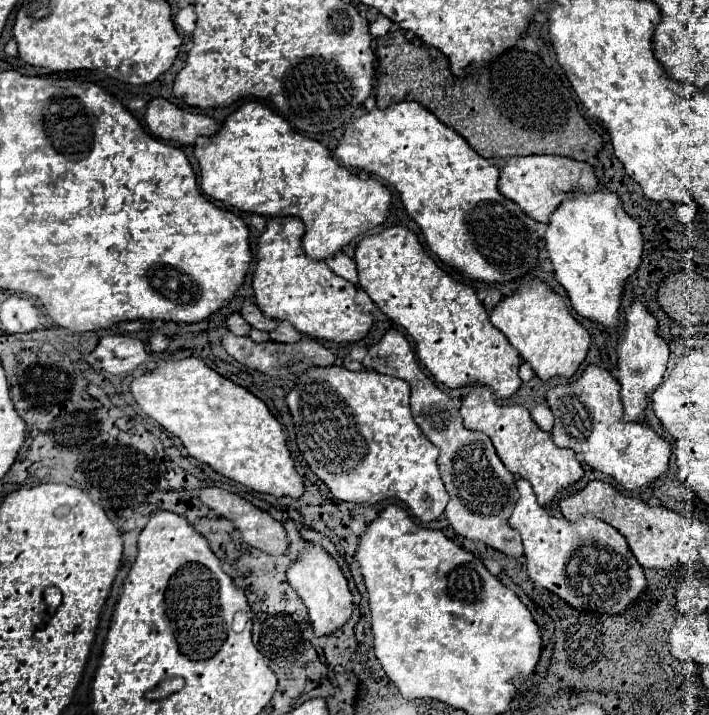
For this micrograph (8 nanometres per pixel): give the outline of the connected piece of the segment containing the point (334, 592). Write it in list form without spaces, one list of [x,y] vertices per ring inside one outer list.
[[[304,542],[304,544],[306,546],[300,550],[298,558],[288,566],[286,578],[288,578],[288,584],[300,594],[300,598],[308,608],[314,634],[316,636],[332,634],[352,614],[352,594],[348,590],[348,580],[344,578],[338,562],[320,544],[314,544],[314,542]]]

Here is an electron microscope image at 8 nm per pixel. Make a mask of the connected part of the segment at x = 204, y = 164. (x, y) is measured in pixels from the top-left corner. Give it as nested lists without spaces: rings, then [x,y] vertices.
[[[246,102],[234,110],[214,136],[198,136],[194,144],[194,156],[200,164],[202,190],[228,206],[244,212],[262,214],[266,218],[284,214],[296,216],[304,222],[306,232],[302,236],[302,248],[308,258],[326,260],[358,234],[382,224],[390,210],[390,192],[376,178],[360,178],[352,170],[334,160],[324,144],[300,134],[280,114],[260,102]]]

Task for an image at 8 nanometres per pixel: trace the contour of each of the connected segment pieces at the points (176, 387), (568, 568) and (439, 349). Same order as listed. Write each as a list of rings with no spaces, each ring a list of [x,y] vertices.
[[[190,356],[182,360],[168,360],[160,362],[154,370],[142,374],[140,378],[134,378],[130,384],[130,392],[136,400],[136,404],[154,418],[160,426],[164,426],[168,432],[178,436],[188,450],[188,454],[208,466],[212,466],[218,474],[236,480],[250,490],[272,494],[272,496],[292,496],[298,498],[304,492],[302,478],[294,470],[292,456],[286,448],[286,438],[282,434],[282,426],[278,420],[270,414],[268,406],[250,394],[246,388],[234,384],[232,380],[220,376],[212,368],[208,368],[202,360]]]
[[[518,478],[516,488],[520,498],[508,522],[522,536],[526,570],[534,584],[558,594],[576,610],[600,610],[604,614],[624,612],[644,592],[642,566],[630,552],[628,542],[610,524],[590,514],[570,522],[560,510],[540,506],[528,480]]]
[[[386,226],[374,236],[366,236],[356,244],[354,260],[358,266],[358,284],[368,292],[374,304],[390,316],[398,326],[402,326],[414,340],[418,360],[428,368],[428,372],[448,388],[460,388],[464,384],[488,384],[498,396],[508,398],[520,388],[518,366],[520,354],[506,340],[506,336],[494,328],[488,320],[484,304],[478,300],[476,292],[464,282],[456,280],[444,272],[422,248],[418,236],[406,226]]]

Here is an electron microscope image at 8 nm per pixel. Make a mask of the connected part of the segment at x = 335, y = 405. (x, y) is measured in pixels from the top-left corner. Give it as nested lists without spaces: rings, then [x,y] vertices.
[[[336,364],[308,368],[286,394],[286,404],[296,426],[296,444],[310,470],[330,488],[336,500],[376,504],[384,498],[398,498],[410,508],[414,518],[430,522],[444,512],[450,498],[438,474],[436,458],[440,450],[426,440],[418,424],[412,420],[408,400],[410,386],[406,380],[370,370],[352,372]]]

